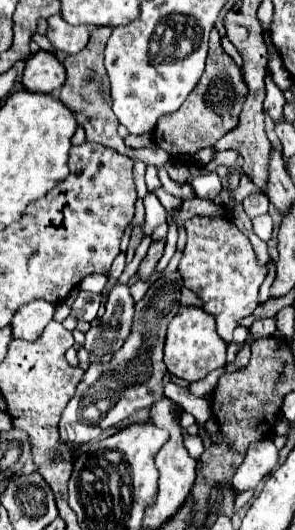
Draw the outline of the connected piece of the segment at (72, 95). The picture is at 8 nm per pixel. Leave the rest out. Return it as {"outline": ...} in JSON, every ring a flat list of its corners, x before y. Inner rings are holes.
{"outline":[[93,27,91,29,91,37,87,47,77,53,77,55,67,55,63,57,63,67,67,69,67,81,59,91,59,99,77,113,77,121,79,125,85,129,87,133,87,141,93,143,101,143,105,147,113,147,117,149,121,155,131,157,133,161,145,161,145,165,165,165,169,161,169,155,165,155,165,151,153,145,140,149,129,149,123,139,117,135,117,117,111,109,111,95,109,95,109,77,107,77,107,69,103,65,103,51,105,45,109,41,111,35,111,27]]}

